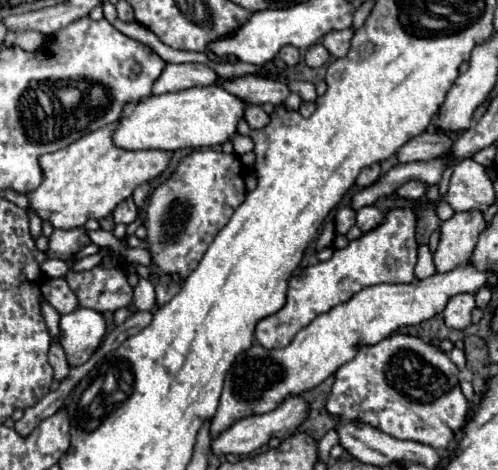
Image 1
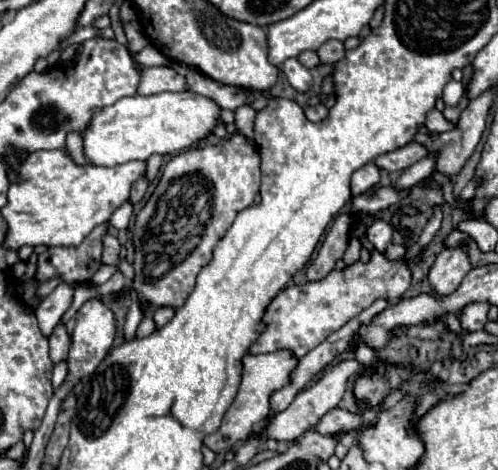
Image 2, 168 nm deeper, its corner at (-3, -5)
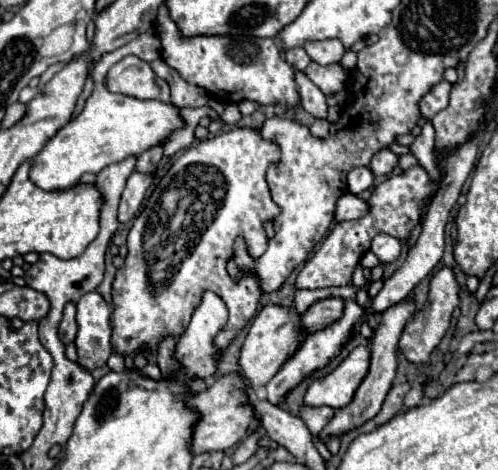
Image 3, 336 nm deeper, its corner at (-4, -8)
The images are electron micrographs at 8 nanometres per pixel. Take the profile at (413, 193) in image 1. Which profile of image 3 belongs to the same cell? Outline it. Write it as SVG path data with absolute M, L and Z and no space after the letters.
M350 192L342 194L336 202L334 208L334 222L344 222L344 220L354 220L364 216L364 212L368 212L368 204L366 200L360 200L358 196L352 196Z

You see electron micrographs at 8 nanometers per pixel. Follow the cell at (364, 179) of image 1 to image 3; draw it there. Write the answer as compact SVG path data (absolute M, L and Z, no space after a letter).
M362 166L362 168L354 168L348 172L348 178L346 178L346 184L348 184L348 192L352 194L360 194L364 190L368 190L374 182L374 176L370 172L370 168Z

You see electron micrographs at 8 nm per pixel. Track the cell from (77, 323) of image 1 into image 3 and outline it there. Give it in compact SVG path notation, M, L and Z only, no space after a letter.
M88 292L78 300L78 364L86 370L106 366L106 360L112 354L110 336L110 306L98 292Z

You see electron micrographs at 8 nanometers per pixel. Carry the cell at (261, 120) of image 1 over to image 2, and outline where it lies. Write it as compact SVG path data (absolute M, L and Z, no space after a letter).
M243 105L235 111L235 125L237 125L237 131L249 141L253 143L253 127L255 127L255 117L257 117L257 111L251 107L251 105Z

